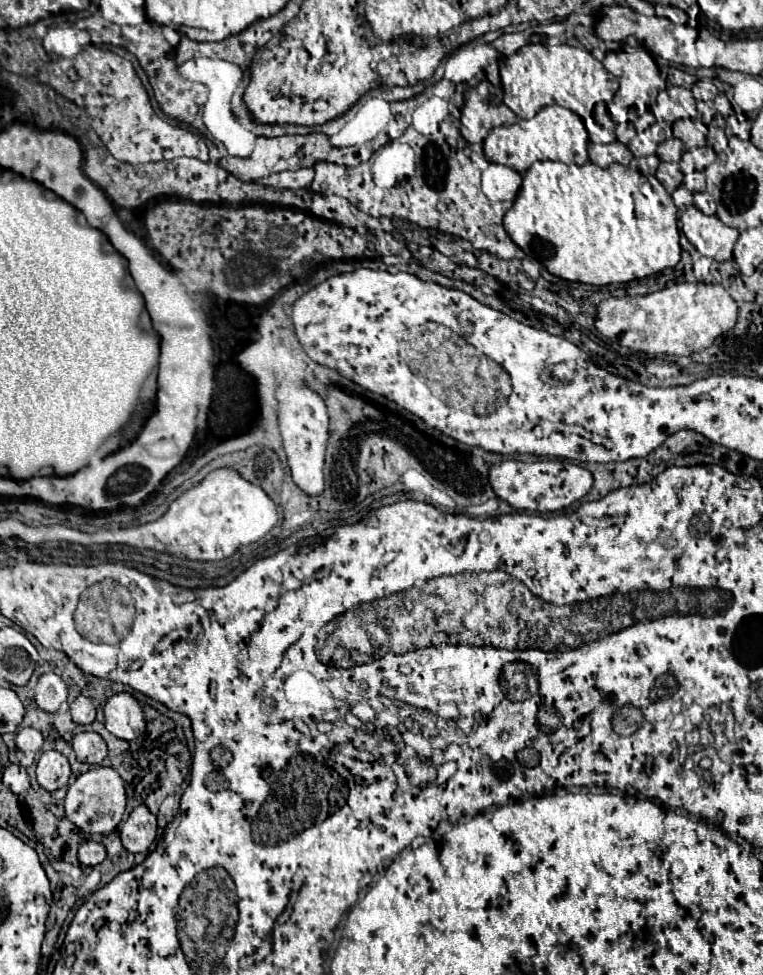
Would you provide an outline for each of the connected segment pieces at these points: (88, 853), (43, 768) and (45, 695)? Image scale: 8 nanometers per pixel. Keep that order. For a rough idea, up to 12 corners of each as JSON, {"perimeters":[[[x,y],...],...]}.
{"perimeters":[[[85,841],[79,847],[79,861],[95,867],[107,857],[97,841]],[[43,751],[37,781],[43,789],[65,787],[69,761],[59,751]],[[43,673],[35,701],[55,713],[67,701],[67,685],[57,673]]]}

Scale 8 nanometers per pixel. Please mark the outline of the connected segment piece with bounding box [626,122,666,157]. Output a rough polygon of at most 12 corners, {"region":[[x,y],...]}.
{"region":[[655,122],[633,135],[627,147],[635,157],[656,153],[666,140],[661,126]]}

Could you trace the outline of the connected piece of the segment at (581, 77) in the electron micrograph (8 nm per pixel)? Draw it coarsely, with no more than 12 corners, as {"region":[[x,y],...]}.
{"region":[[525,45],[500,64],[519,119],[547,105],[587,117],[619,80],[589,51]]}

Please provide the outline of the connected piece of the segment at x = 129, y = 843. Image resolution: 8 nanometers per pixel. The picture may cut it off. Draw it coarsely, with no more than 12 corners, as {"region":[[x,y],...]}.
{"region":[[145,805],[135,807],[121,827],[129,853],[147,851],[157,819]]}

